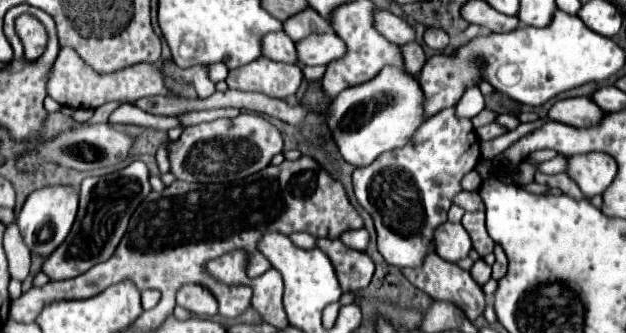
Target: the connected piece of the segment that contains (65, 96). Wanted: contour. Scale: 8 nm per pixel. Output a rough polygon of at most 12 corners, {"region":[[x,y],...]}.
{"region":[[59,52],[47,96],[95,110],[111,100],[167,94],[157,64],[97,74]]}

